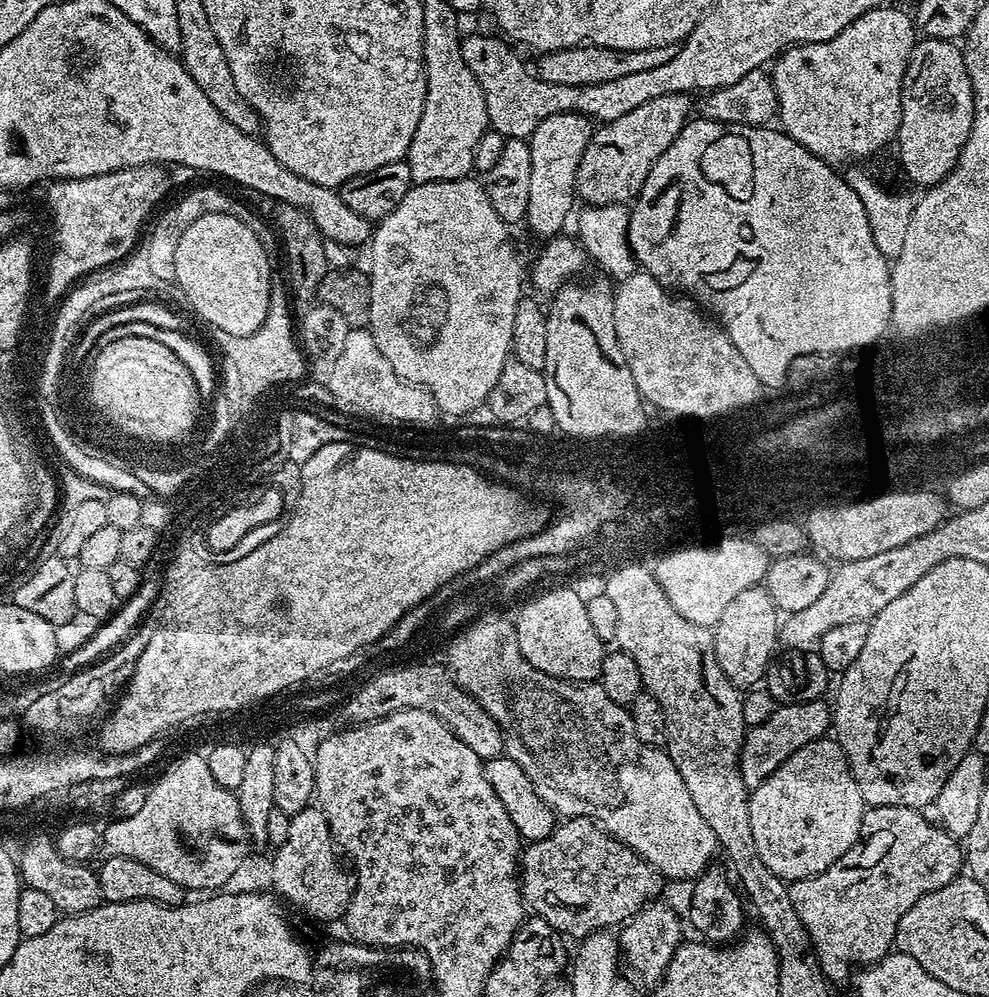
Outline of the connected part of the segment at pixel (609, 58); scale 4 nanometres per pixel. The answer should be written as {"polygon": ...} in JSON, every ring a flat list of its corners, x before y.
{"polygon":[[582,44,578,48,567,48,557,52,546,52,539,57,539,79,558,86,598,86,602,82,614,82,618,78,626,78,630,74,639,74,645,70,654,70,674,54,678,54,680,44,670,46,650,46,646,50,614,50,597,44]]}

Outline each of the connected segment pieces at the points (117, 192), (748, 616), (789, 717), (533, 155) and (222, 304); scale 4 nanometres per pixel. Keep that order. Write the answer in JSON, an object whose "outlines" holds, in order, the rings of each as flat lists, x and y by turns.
{"outlines":[[[143,164,133,168,123,168,110,174,98,174,90,178,77,180,57,179,49,183,48,208,52,211,52,258,50,266,56,277,46,284,48,296,54,302,59,301,77,282,107,269,115,260,129,255,137,247,145,227,144,219,153,215,152,207,172,188,172,176,162,164]],[[762,586,742,590,742,594,738,594,738,598,726,606,726,614,718,618,712,633,712,641,718,666,722,666,722,674,730,678,734,687,747,690,763,681,768,663,778,648,777,631,778,610]],[[819,699,801,704,779,705,774,714,766,718,766,722,745,731,740,747,740,769,749,790,757,788,767,776,774,774,774,770,778,770,778,766,782,766,782,762,794,754,794,750,802,750,802,746,821,739,827,733,824,732,827,728,829,731,834,716,829,705,827,708,824,703,823,699]],[[559,112,550,114,546,122,538,122,531,136,527,137,530,146,530,199,526,225,539,238,551,238,565,231,564,223,572,207,574,212,578,204,576,175,593,131,594,124,589,117,577,112]],[[202,214,198,222,186,226,186,234,178,241,178,254,174,254,176,284,184,291,188,304,213,329,232,335,252,335,266,321,268,307,274,295,272,289,272,263,262,242,254,238,254,230,230,214]]]}

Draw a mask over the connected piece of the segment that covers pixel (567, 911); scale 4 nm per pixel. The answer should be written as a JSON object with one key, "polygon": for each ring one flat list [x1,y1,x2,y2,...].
{"polygon":[[585,816,561,819,559,823,557,823,556,829,546,838,531,841,531,843,523,849,518,861,518,875,520,877,520,892,524,895,525,905,527,905,535,915,541,916,546,922,550,922,550,926,554,926,554,930,558,930,568,938,571,938,571,936,583,938,597,930,608,930,613,927,611,924,616,924,615,926,623,925,625,922,631,920,633,916,637,916,637,914,644,909,645,904,655,901,657,897,659,897,656,895,659,894,660,887,666,884,665,877,661,876,654,866,647,864,634,850,630,850,630,846,626,846,620,840,615,840,614,837,604,831,600,825,593,824,592,821,587,820]]}

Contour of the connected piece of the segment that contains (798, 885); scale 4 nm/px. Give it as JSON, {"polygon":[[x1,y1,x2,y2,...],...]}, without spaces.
{"polygon":[[906,806,869,807,862,818,862,838,850,846,834,866,817,876,788,884,790,902,794,904,802,926,806,926,816,960,829,981,846,979,855,964,867,966,887,956,893,951,896,927,898,922,902,922,902,914,906,914,906,910,910,910,910,906,927,892,942,890,942,886,961,875,964,864,961,841,939,823,928,821,924,815,921,809]]}

